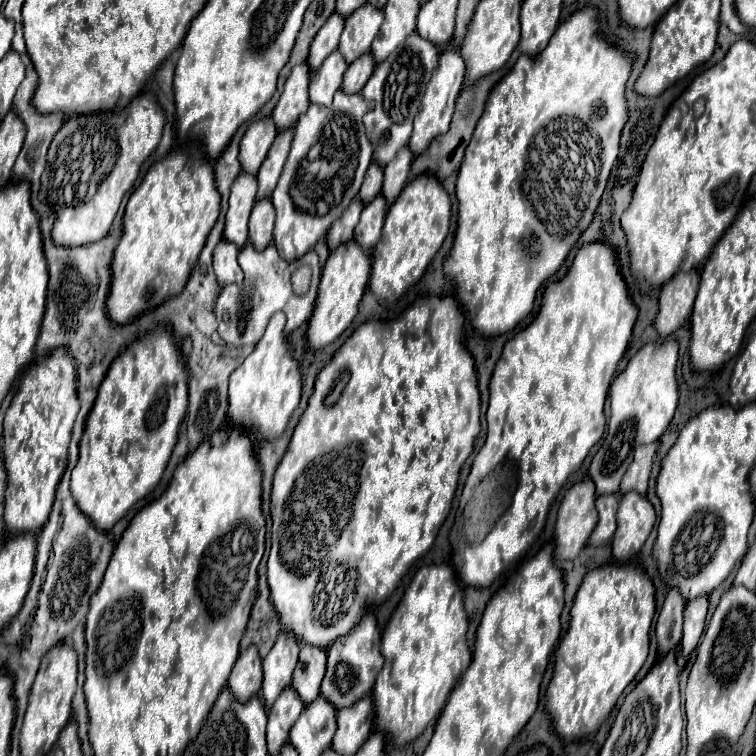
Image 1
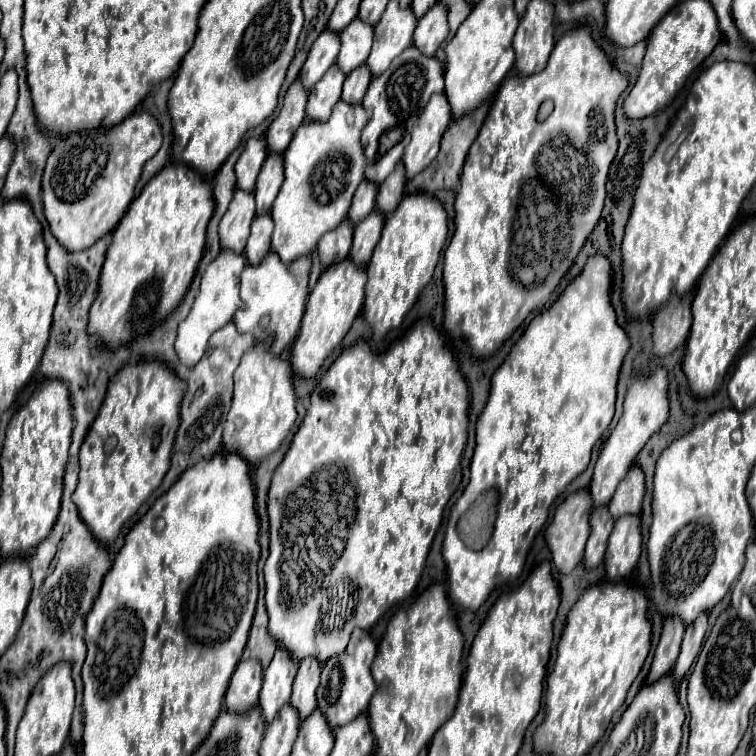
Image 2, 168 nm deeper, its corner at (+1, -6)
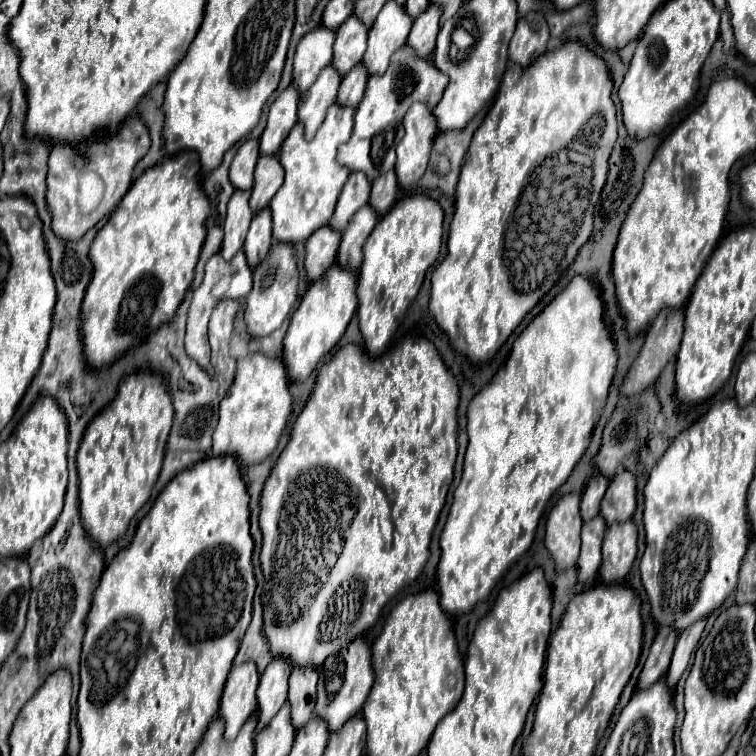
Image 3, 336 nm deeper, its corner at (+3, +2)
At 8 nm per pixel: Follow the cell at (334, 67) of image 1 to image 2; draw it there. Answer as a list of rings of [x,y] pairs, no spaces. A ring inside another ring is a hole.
[[[333,64],[327,74],[309,90],[309,102],[307,102],[307,120],[325,122],[331,116],[331,110],[335,102],[341,98],[341,86],[343,86],[345,74],[339,70],[337,64]]]

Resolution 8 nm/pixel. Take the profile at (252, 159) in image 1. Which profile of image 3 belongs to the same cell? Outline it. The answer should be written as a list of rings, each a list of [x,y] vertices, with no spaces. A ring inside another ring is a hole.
[[[245,140],[239,146],[239,150],[231,162],[231,170],[229,170],[229,178],[235,188],[239,188],[239,190],[253,188],[253,170],[255,170],[257,160],[259,160],[259,142]]]

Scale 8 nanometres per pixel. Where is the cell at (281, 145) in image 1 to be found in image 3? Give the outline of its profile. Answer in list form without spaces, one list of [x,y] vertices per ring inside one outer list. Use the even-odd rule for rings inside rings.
[[[261,156],[255,166],[255,186],[251,190],[251,208],[259,212],[269,206],[271,198],[283,184],[283,168],[277,156]]]

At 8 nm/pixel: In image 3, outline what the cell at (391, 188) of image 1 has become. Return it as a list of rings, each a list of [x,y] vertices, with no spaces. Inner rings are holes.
[[[389,170],[381,178],[373,180],[369,206],[373,206],[373,210],[377,210],[377,214],[383,216],[383,214],[387,214],[391,210],[395,198],[397,198],[397,180],[395,180],[393,170]]]

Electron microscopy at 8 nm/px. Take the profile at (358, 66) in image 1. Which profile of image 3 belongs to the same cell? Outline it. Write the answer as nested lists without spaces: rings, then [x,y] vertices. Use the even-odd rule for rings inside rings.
[[[363,64],[355,66],[343,80],[341,80],[341,86],[339,86],[339,94],[337,94],[337,102],[341,106],[351,106],[355,108],[361,98],[363,98],[363,92],[365,92],[365,86],[367,86],[367,70]]]

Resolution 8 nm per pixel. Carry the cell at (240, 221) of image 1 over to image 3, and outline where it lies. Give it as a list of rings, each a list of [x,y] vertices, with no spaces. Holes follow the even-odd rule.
[[[235,190],[235,194],[229,200],[227,206],[227,218],[225,218],[225,238],[223,238],[223,248],[221,254],[225,260],[233,258],[243,248],[253,212],[249,208],[249,190]]]

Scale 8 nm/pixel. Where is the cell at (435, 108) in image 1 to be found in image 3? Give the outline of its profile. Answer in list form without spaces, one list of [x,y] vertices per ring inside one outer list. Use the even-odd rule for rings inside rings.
[[[417,102],[407,110],[403,126],[405,136],[397,144],[395,174],[399,186],[407,188],[419,182],[427,170],[429,152],[433,146],[433,138],[437,134],[437,122],[427,104]]]

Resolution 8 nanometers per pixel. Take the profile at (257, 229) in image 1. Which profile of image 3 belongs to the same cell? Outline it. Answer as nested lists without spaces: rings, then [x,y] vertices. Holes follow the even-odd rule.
[[[269,208],[257,212],[253,216],[249,234],[245,238],[245,256],[249,266],[257,266],[257,262],[261,262],[261,258],[265,258],[265,254],[271,248],[271,214]]]

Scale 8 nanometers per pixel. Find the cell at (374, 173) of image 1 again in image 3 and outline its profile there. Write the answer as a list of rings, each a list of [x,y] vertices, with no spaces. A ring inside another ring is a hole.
[[[351,172],[345,182],[345,190],[341,190],[341,198],[337,200],[337,208],[333,212],[333,218],[329,220],[329,226],[333,230],[343,232],[345,226],[349,224],[351,216],[361,206],[367,206],[369,190],[371,190],[371,182],[365,178],[365,174]]]

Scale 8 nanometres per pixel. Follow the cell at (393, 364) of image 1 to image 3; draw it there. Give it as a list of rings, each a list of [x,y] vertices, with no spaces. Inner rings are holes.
[[[407,336],[395,346],[389,354],[383,354],[375,360],[363,356],[359,346],[347,344],[335,352],[335,356],[321,368],[315,390],[307,400],[303,412],[297,416],[293,424],[291,438],[281,452],[279,460],[275,462],[259,506],[259,526],[263,532],[263,548],[261,548],[261,568],[265,576],[263,586],[263,634],[269,642],[273,656],[283,656],[293,662],[293,666],[321,666],[325,658],[341,648],[345,648],[353,638],[359,638],[367,628],[375,624],[381,616],[383,606],[397,594],[399,588],[415,582],[421,574],[427,558],[429,558],[429,542],[439,518],[439,512],[445,504],[447,490],[453,482],[455,472],[455,458],[457,458],[457,404],[459,404],[459,388],[457,380],[441,360],[437,348],[421,336]],[[285,584],[287,592],[291,594],[291,606],[285,606]]]

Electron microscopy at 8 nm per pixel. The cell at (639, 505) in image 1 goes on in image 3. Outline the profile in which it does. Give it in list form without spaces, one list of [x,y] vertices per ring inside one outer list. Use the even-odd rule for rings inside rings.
[[[633,520],[607,528],[603,540],[603,562],[599,568],[603,584],[619,584],[637,556],[637,526]]]

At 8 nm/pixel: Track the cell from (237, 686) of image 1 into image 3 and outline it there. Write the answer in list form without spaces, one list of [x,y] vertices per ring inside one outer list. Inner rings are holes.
[[[253,662],[235,664],[229,672],[223,696],[221,696],[221,708],[219,716],[225,720],[225,740],[233,740],[241,726],[247,722],[247,718],[257,710],[257,690],[259,684],[259,672]]]

